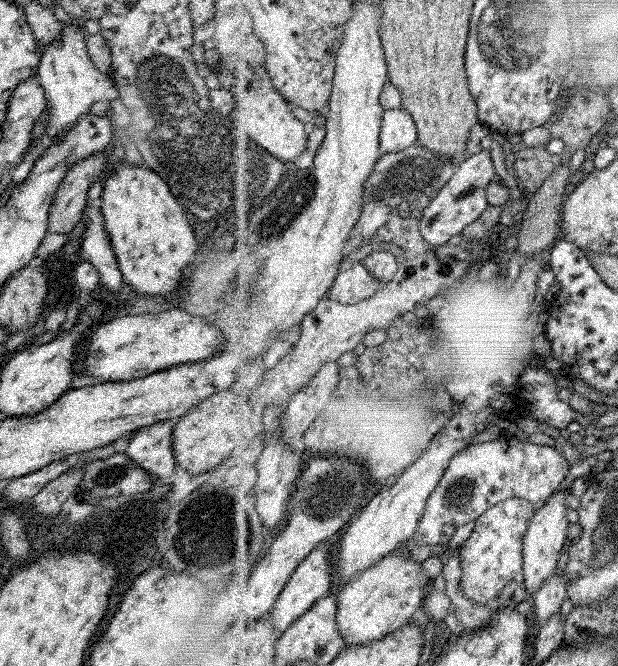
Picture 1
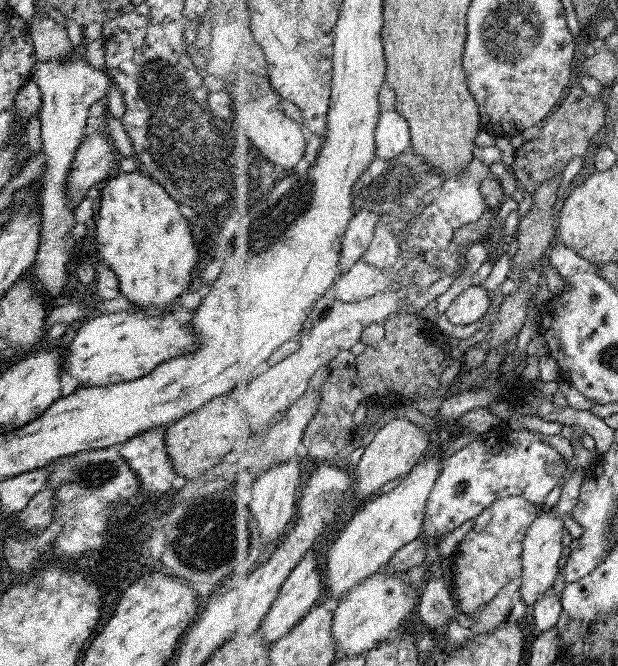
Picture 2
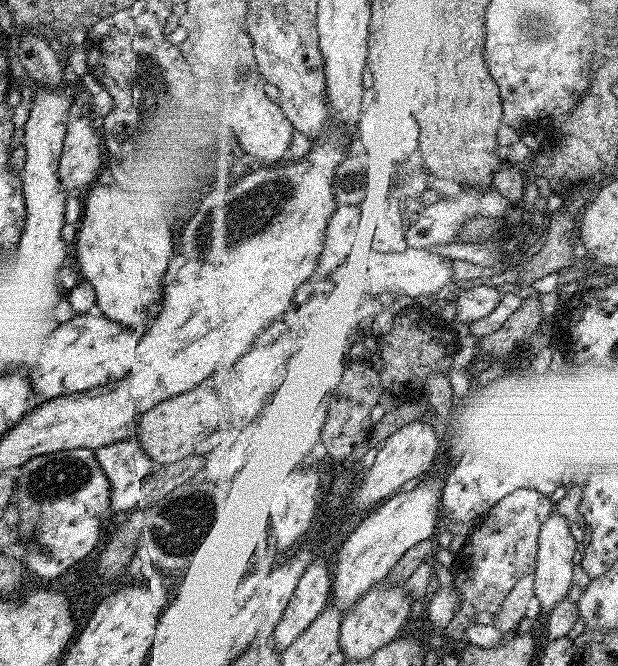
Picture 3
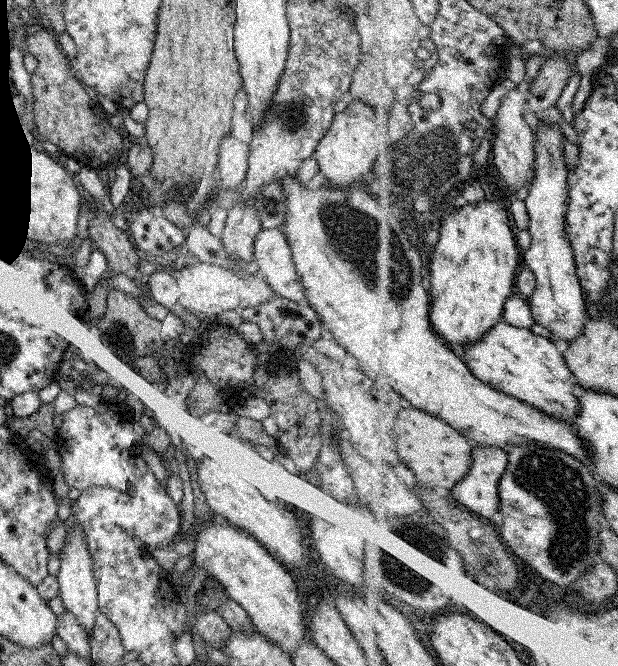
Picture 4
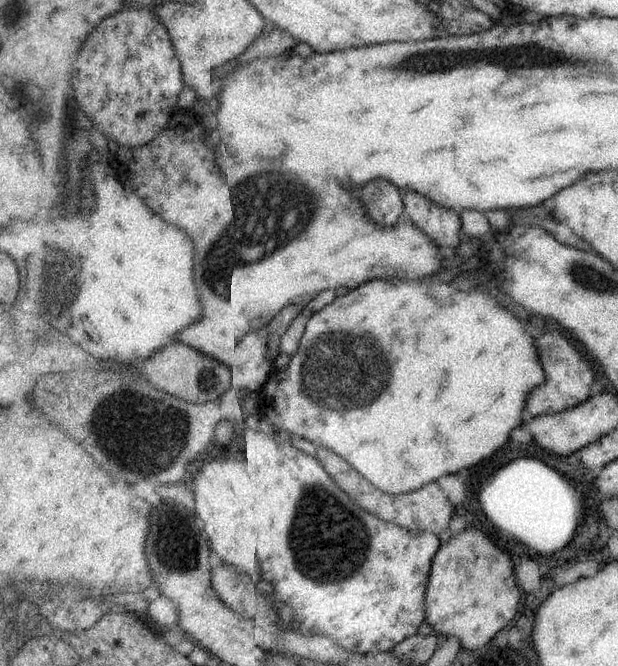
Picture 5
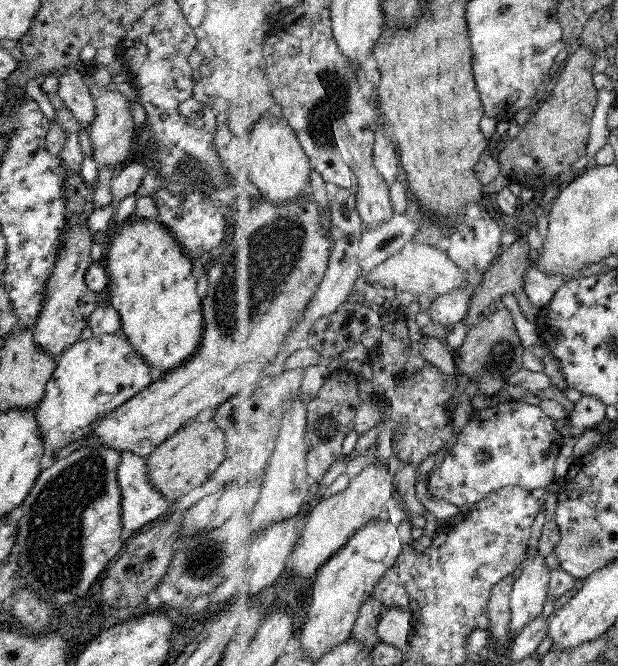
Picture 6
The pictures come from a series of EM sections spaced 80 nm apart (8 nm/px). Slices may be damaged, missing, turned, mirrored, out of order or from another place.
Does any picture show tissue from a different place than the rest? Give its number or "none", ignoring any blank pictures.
5

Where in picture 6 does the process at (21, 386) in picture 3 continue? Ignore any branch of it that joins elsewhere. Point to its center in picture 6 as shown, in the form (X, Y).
(8, 466)

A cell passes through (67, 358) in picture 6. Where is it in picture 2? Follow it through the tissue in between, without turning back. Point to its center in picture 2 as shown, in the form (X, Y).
(107, 349)

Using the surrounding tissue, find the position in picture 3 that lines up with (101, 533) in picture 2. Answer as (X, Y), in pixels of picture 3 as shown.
(82, 537)

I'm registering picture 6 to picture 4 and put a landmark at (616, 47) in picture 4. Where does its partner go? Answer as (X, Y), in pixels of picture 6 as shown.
(2, 47)

